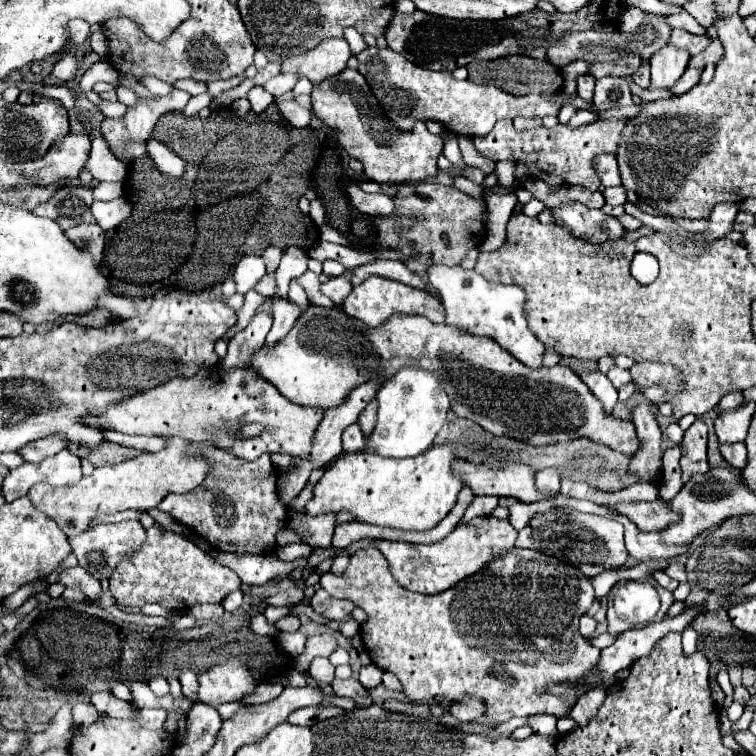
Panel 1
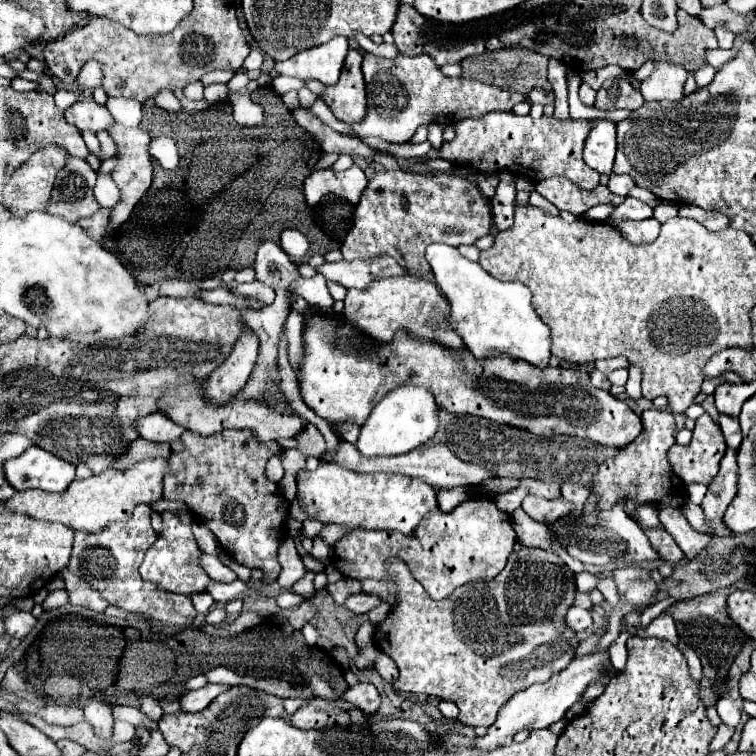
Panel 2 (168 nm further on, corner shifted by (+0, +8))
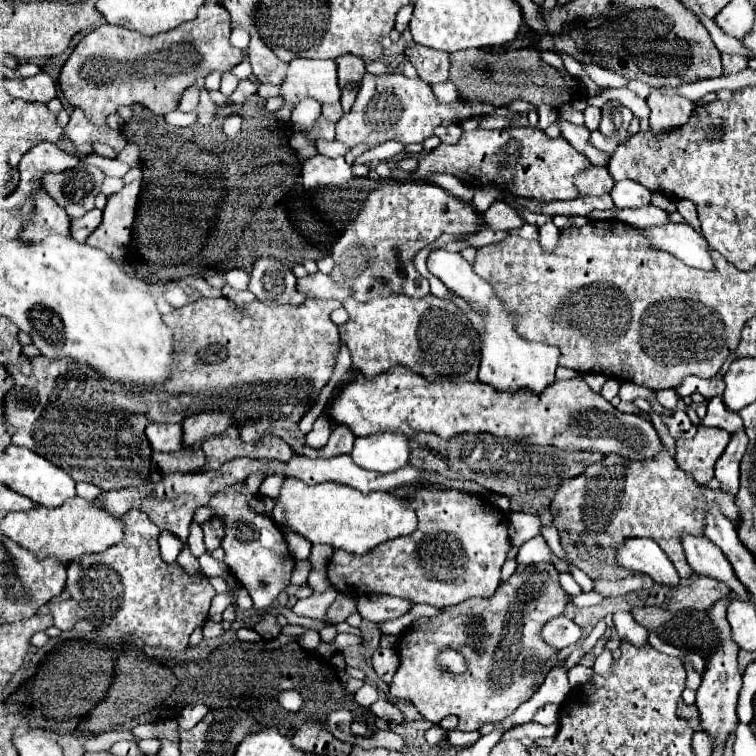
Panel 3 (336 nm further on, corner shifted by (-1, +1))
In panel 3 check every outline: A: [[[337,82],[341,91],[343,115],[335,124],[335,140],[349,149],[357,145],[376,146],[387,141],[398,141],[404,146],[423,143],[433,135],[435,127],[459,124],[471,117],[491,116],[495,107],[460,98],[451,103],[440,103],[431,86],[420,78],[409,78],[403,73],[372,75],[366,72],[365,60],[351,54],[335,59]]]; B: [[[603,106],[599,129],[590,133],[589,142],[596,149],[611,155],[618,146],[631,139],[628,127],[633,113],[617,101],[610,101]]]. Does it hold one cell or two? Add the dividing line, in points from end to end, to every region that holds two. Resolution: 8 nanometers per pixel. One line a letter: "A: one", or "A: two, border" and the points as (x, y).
A: two, border (367, 74), (360, 83), (352, 105), (344, 114)
B: two, border (599, 129), (600, 132), (608, 138), (613, 138), (619, 145)

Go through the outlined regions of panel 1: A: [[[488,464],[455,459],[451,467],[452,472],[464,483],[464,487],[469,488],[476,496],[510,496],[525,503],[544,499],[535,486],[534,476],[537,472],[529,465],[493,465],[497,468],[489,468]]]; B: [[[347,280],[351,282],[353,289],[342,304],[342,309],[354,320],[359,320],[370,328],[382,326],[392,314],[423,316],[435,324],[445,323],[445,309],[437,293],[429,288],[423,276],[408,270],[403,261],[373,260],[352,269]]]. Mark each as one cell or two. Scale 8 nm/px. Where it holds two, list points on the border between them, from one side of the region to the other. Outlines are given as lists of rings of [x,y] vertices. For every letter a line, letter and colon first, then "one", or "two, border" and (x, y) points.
A: one
B: two, border (353, 287), (366, 277), (374, 274), (394, 279), (407, 285), (428, 288)

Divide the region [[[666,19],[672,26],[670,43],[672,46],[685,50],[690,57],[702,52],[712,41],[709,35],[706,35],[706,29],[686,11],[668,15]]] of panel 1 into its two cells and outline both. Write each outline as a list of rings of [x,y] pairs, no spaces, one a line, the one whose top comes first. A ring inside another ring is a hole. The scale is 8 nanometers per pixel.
[[[686,11],[680,14],[668,15],[666,19],[668,24],[672,26],[672,29],[680,28],[691,34],[706,35],[706,29]]]
[[[680,28],[672,29],[670,43],[679,49],[685,50],[690,57],[702,52],[712,41],[709,35],[696,35]]]

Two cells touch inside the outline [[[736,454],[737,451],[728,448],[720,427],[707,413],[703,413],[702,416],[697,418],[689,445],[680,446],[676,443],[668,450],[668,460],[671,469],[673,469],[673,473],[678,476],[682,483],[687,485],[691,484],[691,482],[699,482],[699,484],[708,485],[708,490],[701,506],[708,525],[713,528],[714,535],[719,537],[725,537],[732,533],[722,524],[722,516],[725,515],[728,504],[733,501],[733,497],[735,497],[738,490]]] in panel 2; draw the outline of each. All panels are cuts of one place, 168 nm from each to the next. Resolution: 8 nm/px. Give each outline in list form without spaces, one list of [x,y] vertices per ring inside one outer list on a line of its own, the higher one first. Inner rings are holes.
[[[703,413],[695,422],[694,430],[692,430],[692,440],[687,446],[673,445],[668,450],[668,460],[673,469],[673,473],[684,484],[695,482],[699,484],[710,484],[713,478],[719,473],[721,459],[725,456],[728,446],[722,436],[720,427],[715,423],[711,416]]]
[[[728,448],[721,459],[719,473],[708,484],[708,490],[701,504],[708,525],[713,528],[714,535],[725,537],[731,535],[731,531],[722,524],[722,516],[728,504],[737,494],[738,466],[736,462],[737,451]]]

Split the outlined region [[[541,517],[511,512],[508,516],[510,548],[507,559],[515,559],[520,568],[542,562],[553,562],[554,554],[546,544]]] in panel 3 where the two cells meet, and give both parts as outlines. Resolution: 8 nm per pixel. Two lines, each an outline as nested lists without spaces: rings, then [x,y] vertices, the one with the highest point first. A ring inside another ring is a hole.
[[[521,510],[509,513],[508,532],[510,548],[507,554],[508,560],[517,557],[518,551],[525,541],[529,541],[532,537],[543,533],[540,520],[541,517],[535,517],[530,513],[521,512]]]
[[[541,533],[529,541],[525,541],[515,558],[516,563],[522,568],[542,562],[553,562],[554,554],[549,545],[546,544],[544,533]]]

